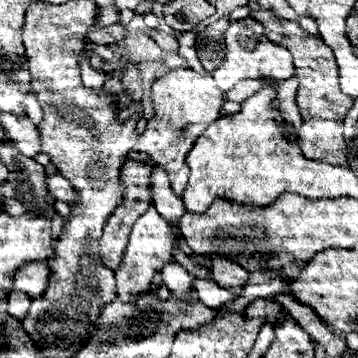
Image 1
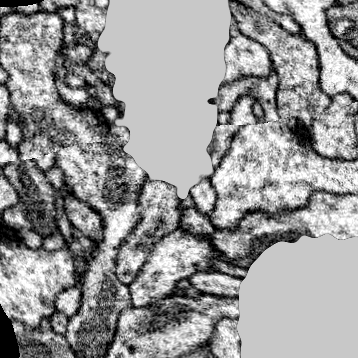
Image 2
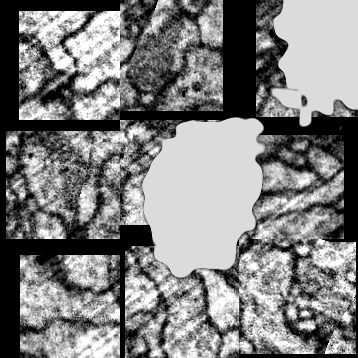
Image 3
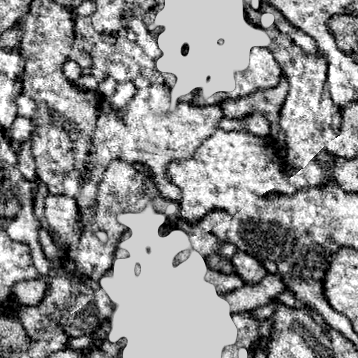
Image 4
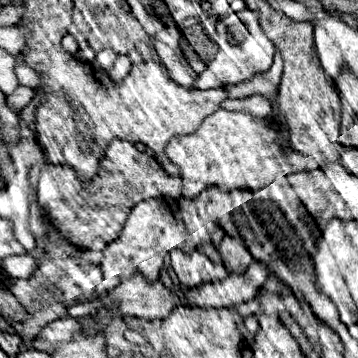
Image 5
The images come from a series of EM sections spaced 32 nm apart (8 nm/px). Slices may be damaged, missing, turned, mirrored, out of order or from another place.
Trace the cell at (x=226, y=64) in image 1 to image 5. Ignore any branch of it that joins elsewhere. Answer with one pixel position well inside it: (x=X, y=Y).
(x=243, y=54)

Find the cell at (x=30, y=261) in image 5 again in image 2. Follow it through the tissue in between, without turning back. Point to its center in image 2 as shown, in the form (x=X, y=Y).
(x=71, y=302)

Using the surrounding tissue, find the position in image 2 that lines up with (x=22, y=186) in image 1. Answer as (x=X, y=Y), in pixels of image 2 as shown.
(x=33, y=211)

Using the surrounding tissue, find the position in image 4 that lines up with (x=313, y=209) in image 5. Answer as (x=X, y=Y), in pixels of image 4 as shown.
(x=320, y=238)

